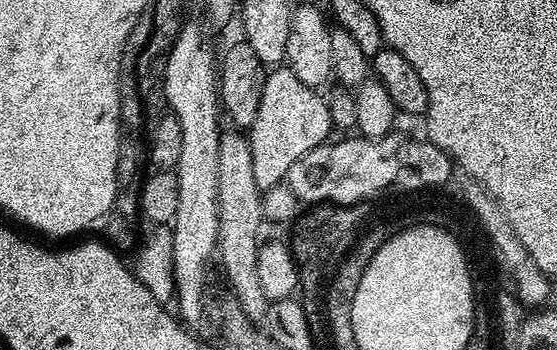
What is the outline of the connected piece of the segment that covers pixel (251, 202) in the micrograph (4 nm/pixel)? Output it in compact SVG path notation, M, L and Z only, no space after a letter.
M224 132L219 139L217 151L217 195L219 196L219 244L217 246L217 259L222 265L223 273L235 292L234 302L245 311L250 321L263 323L267 320L267 306L269 304L264 288L261 287L261 275L257 273L257 259L259 258L259 228L265 225L262 211L261 191L253 179L253 155L251 154L251 142L242 132Z

